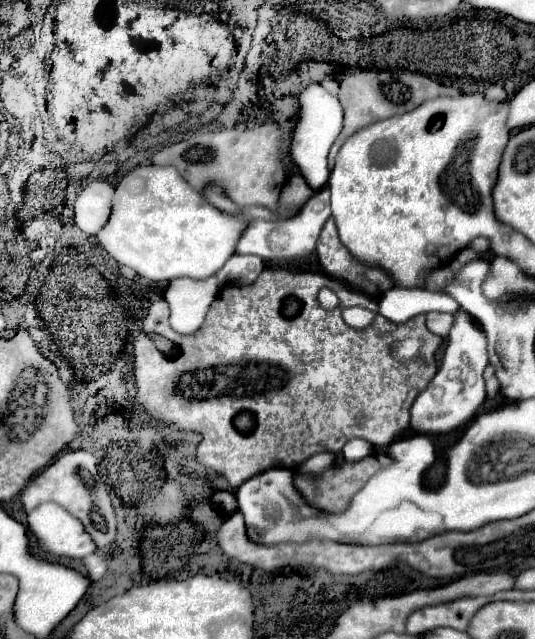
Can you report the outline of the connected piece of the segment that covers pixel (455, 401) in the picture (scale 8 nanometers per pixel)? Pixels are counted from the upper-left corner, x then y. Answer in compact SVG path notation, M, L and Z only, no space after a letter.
M459 310L455 314L455 324L449 332L449 344L445 348L439 372L411 406L411 428L417 434L435 436L449 434L471 422L487 398L483 380L483 370L487 364L487 340L483 330L473 324L471 316L465 310Z

